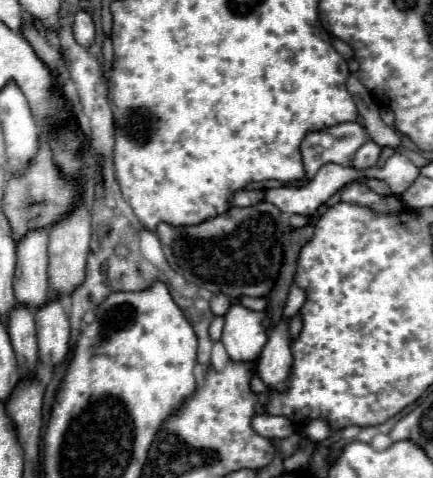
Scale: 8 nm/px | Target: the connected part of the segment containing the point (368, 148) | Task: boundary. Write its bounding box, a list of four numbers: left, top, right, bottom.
[353,140,381,170]

